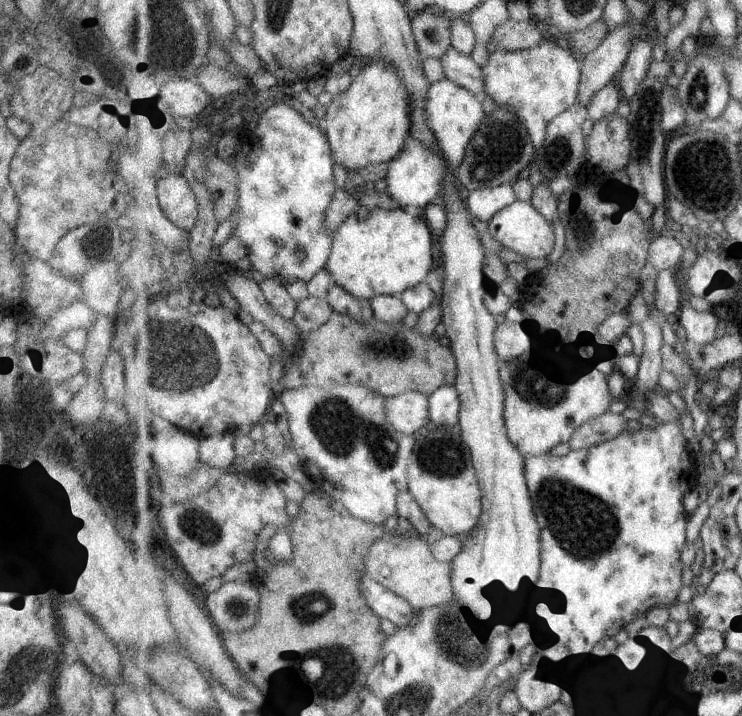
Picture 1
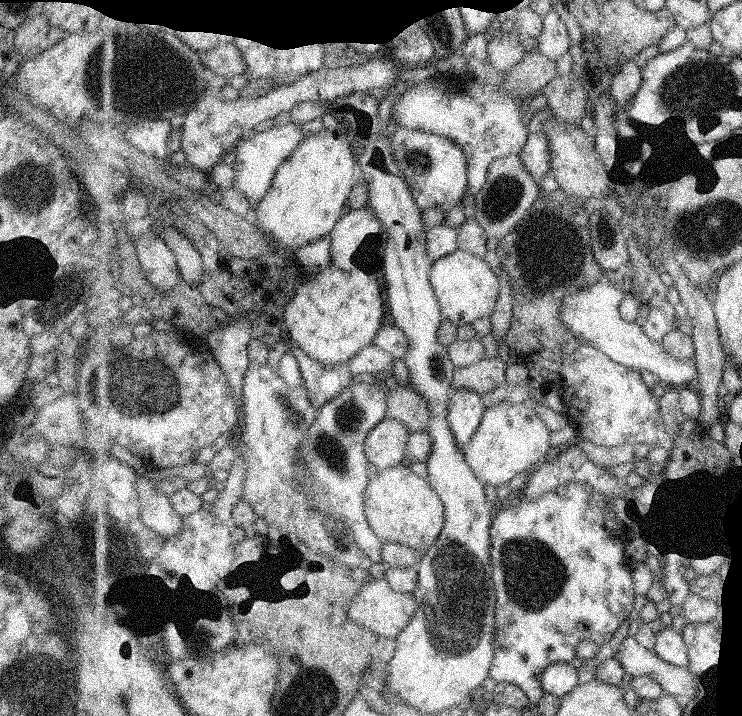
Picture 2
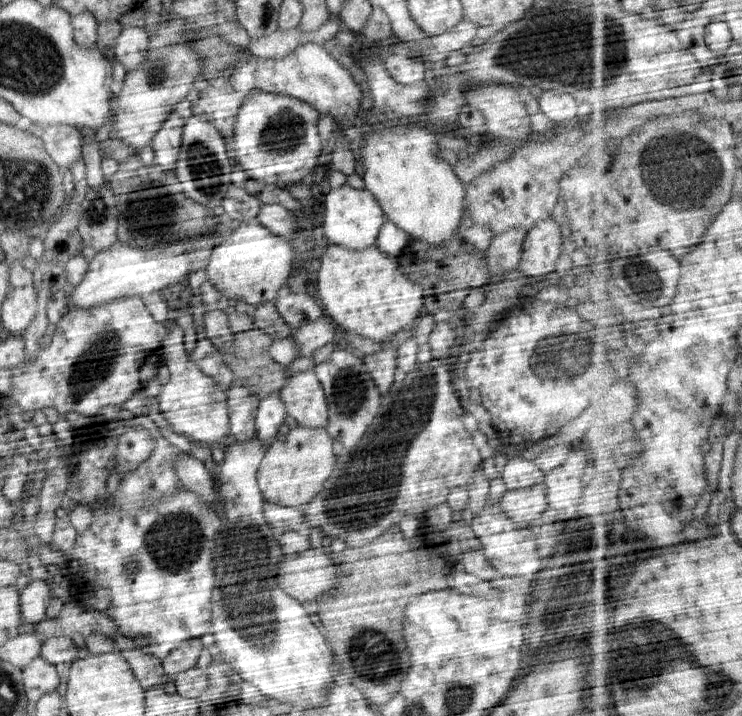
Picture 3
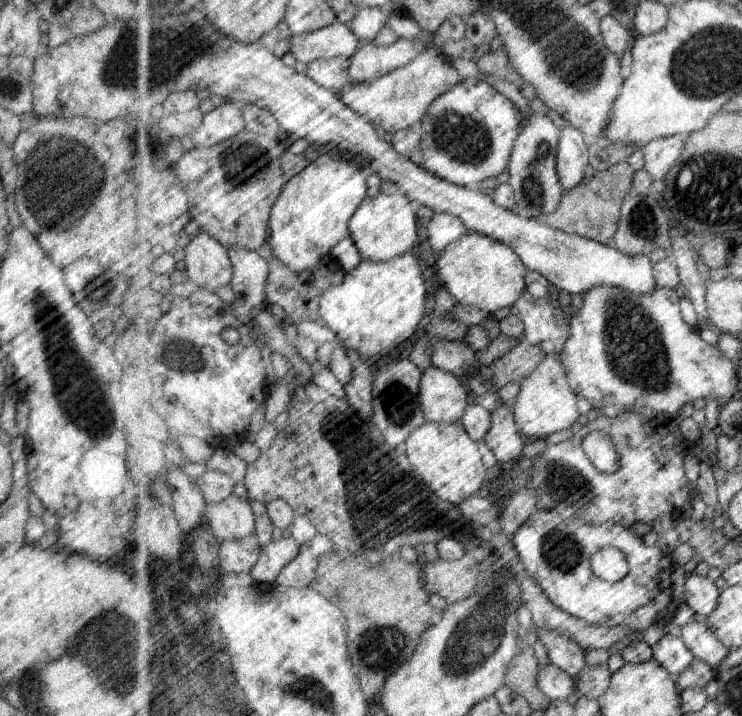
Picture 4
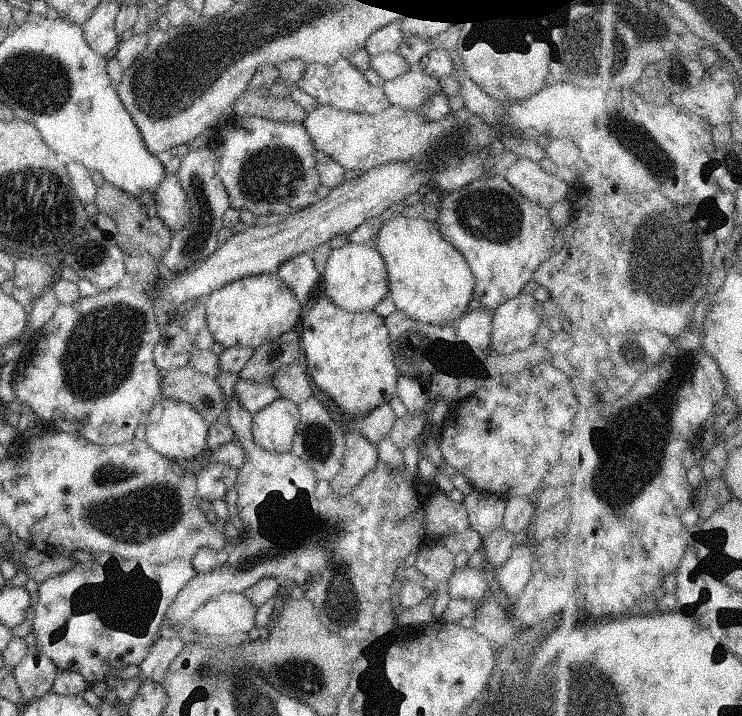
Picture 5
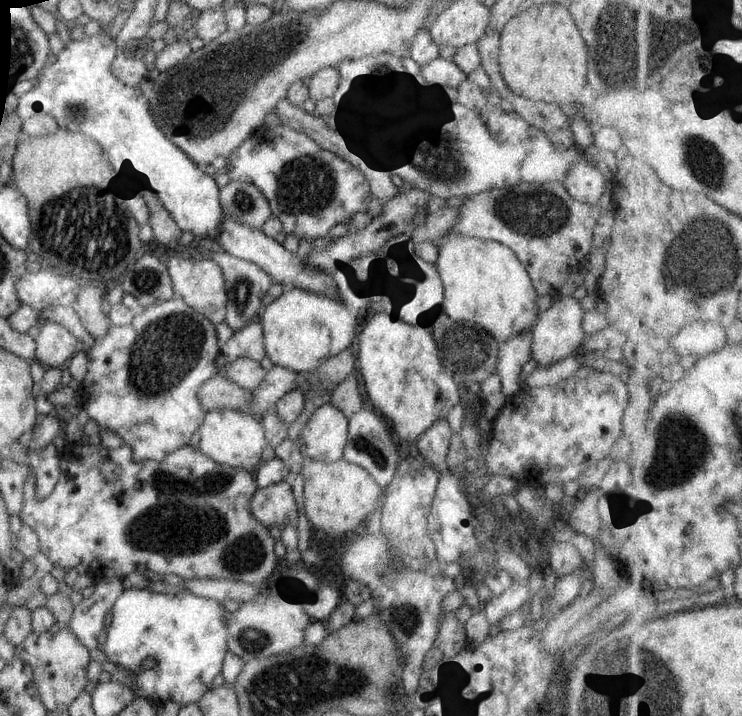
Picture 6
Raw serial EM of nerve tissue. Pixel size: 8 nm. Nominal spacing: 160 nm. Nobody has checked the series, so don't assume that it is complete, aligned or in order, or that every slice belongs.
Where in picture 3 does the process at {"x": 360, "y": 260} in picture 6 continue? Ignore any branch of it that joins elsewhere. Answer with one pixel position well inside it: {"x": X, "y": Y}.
{"x": 279, "y": 220}

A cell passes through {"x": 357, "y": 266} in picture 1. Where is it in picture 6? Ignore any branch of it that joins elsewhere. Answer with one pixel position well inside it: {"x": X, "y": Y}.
{"x": 398, "y": 363}

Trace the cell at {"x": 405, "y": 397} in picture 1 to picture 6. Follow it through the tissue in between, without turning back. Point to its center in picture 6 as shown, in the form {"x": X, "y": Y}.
{"x": 321, "y": 439}

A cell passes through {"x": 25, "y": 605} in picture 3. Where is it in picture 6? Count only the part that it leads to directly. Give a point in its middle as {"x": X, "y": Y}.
{"x": 85, "y": 621}

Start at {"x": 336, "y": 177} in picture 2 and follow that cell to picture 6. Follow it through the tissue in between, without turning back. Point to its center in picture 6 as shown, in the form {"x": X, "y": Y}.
{"x": 482, "y": 282}

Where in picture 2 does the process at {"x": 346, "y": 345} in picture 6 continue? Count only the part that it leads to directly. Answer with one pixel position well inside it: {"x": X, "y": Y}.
{"x": 469, "y": 288}

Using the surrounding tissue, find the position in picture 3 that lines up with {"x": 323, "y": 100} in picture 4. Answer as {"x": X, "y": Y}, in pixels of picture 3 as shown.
{"x": 418, "y": 100}

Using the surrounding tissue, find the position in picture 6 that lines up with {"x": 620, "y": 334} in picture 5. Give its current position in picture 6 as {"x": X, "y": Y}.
{"x": 672, "y": 323}

